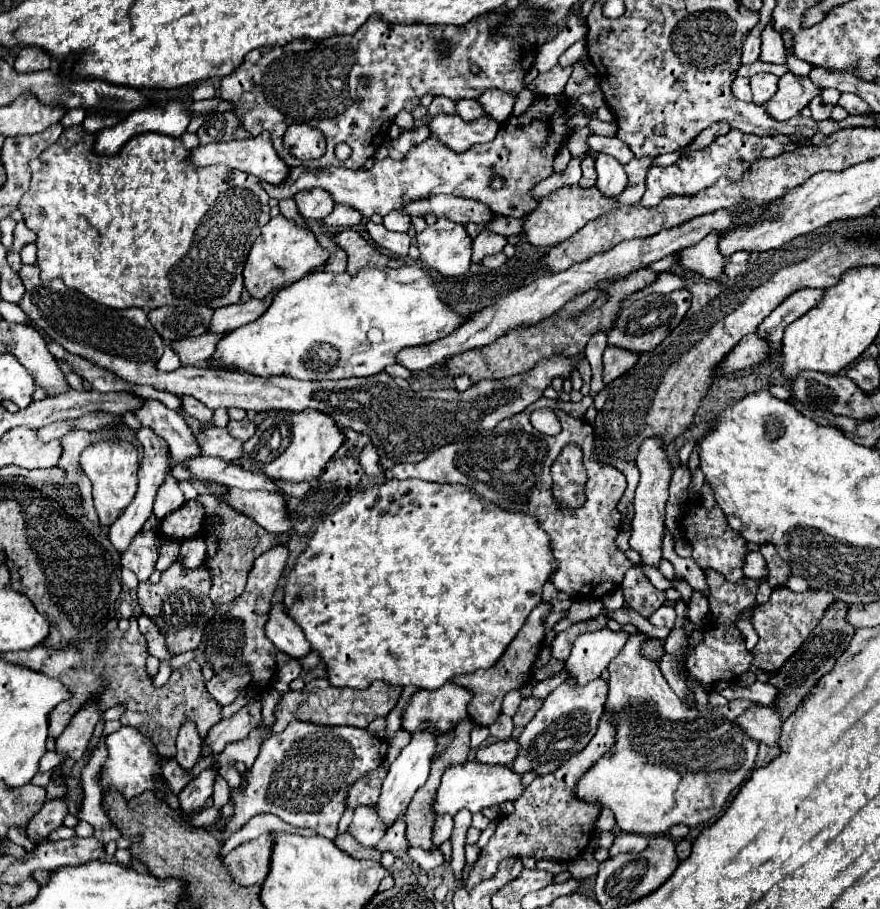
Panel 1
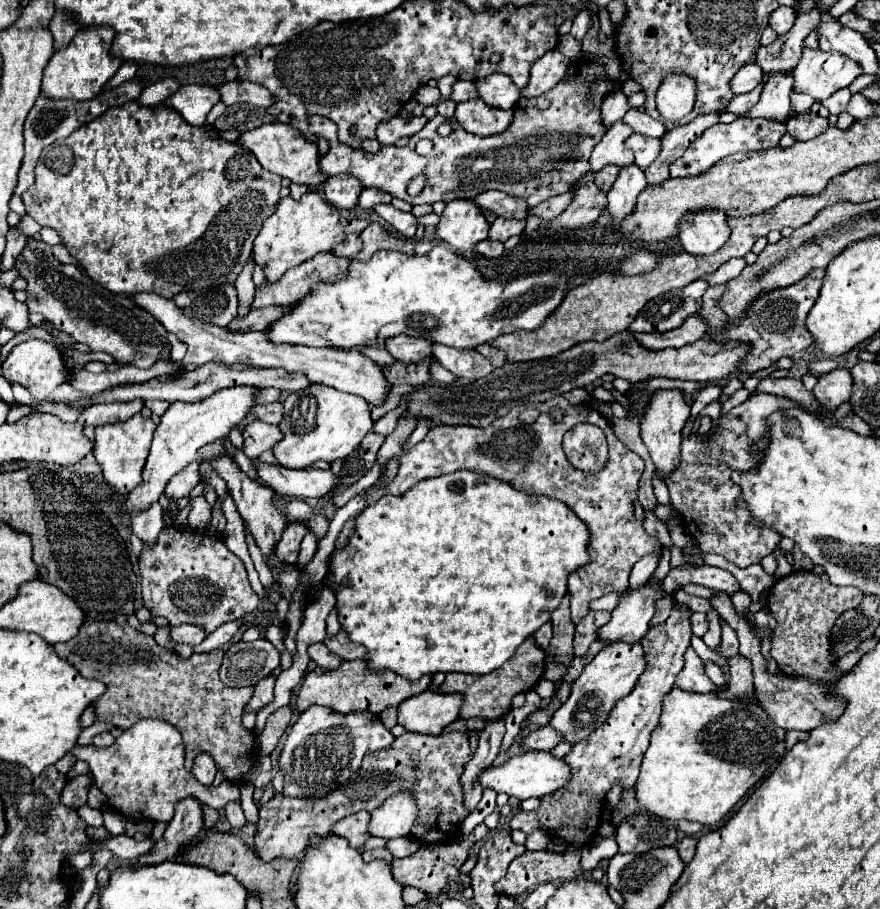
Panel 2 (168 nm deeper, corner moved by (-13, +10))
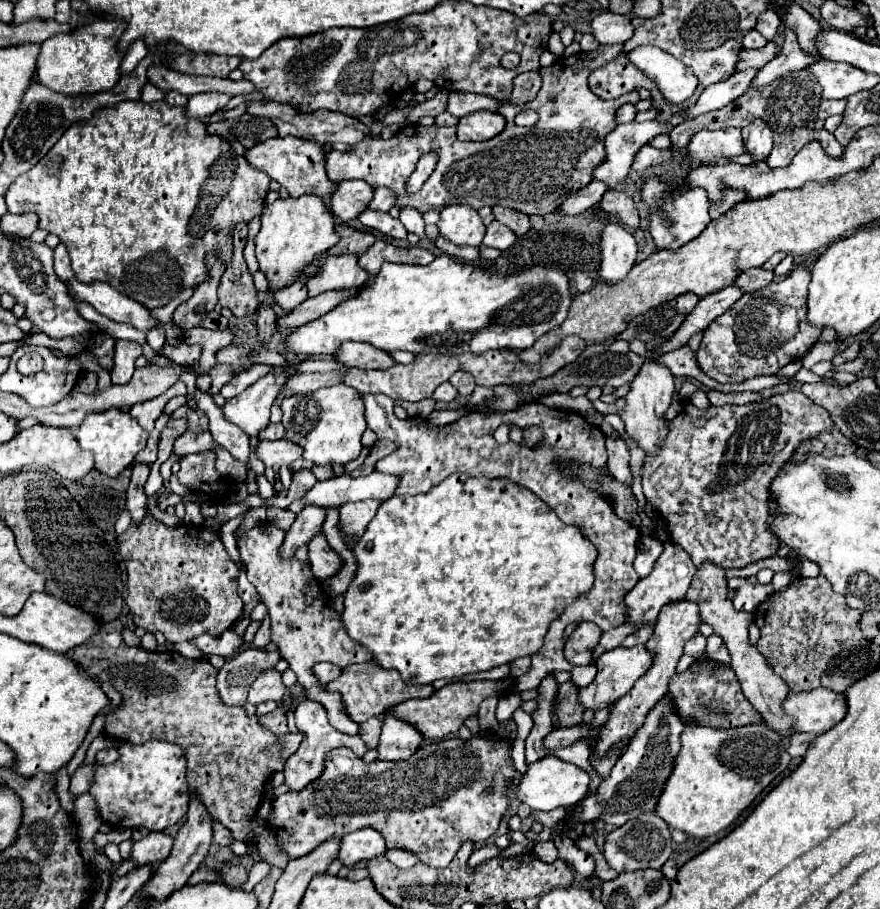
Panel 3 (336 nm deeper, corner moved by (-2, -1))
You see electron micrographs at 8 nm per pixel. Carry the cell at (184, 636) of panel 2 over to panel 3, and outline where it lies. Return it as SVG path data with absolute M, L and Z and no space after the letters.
M228 630L220 636L208 636L208 634L202 634L198 638L192 640L204 654L216 654L216 656L222 656L222 658L232 658L238 648L244 644L242 636L238 636L234 630Z

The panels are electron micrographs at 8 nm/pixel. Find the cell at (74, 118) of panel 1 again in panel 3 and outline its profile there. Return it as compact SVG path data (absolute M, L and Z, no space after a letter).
M138 39L130 46L126 53L120 67L122 75L132 72L139 64L140 60L148 54L148 50L143 40Z

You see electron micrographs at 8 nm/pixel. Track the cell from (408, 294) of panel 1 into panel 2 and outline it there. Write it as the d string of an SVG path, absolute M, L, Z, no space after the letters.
M437 245L433 247L427 255L415 255L415 257L407 257L399 251L379 251L375 253L367 263L361 263L361 261L351 261L349 263L349 269L347 269L347 275L345 279L339 279L339 281L333 281L333 283L319 283L311 289L311 293L307 293L307 297L299 299L287 313L283 313L283 317L279 321L273 321L271 323L271 329L267 329L267 337L271 337L271 341L275 343L293 343L293 345L307 345L307 347L331 347L331 349L357 349L357 351L363 351L367 347L379 347L379 349L385 349L385 341L387 337L395 337L395 335L413 335L413 337L425 337L425 339L431 339L435 343L443 343L443 345L449 345L449 347L455 347L455 349L473 349L481 343L491 343L495 337L499 335L505 335L505 333L513 333L517 329L537 329L539 325L543 325L545 317L557 309L557 305L561 303L561 299L565 297L565 291L567 291L567 277L561 275L561 273L555 273L555 271L547 271L547 273L539 273L539 275L531 275L531 277L519 277L519 279L511 279L507 283L497 283L497 281L485 281L479 271L463 257L445 247L445 245Z

